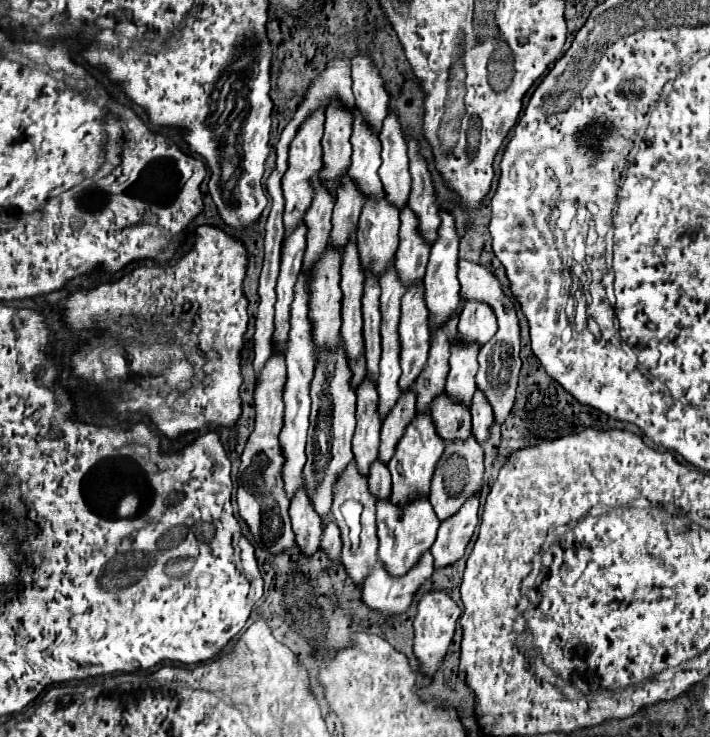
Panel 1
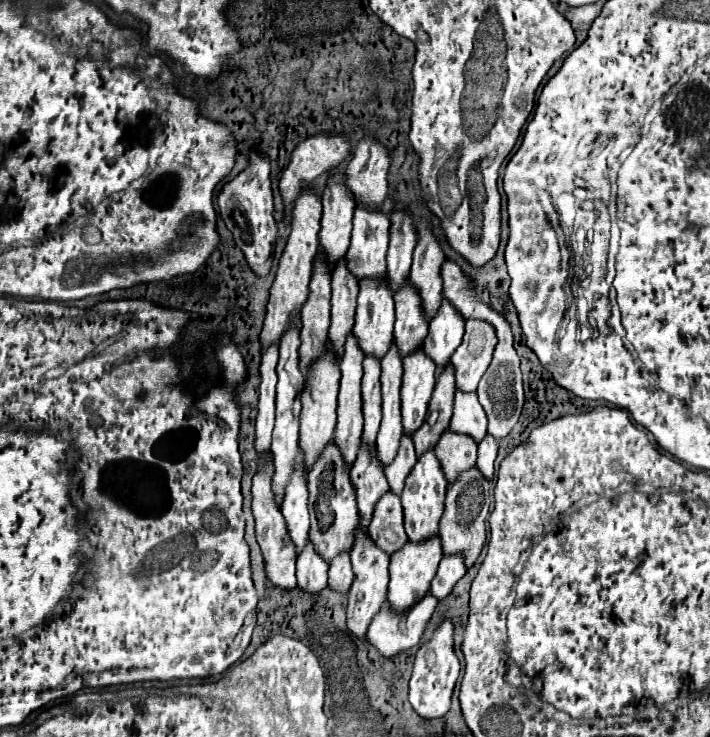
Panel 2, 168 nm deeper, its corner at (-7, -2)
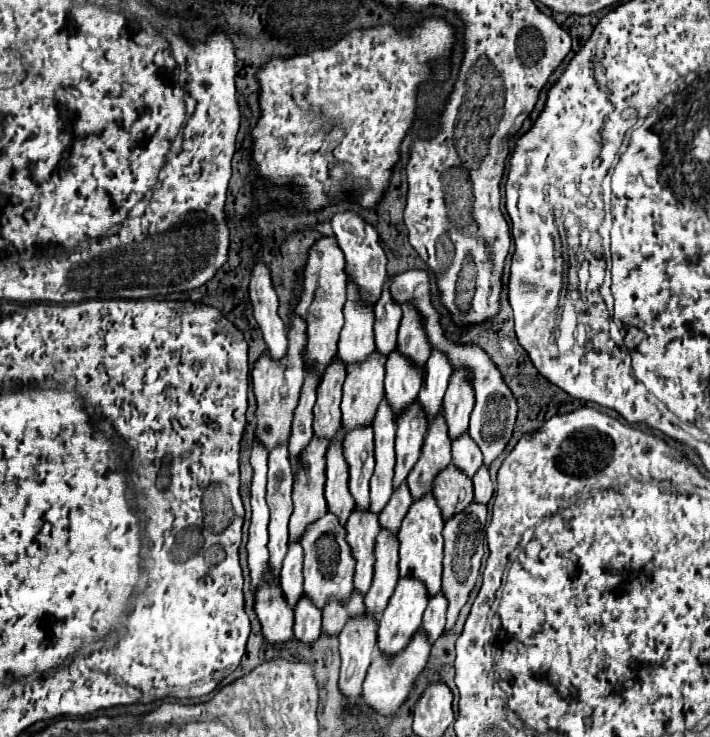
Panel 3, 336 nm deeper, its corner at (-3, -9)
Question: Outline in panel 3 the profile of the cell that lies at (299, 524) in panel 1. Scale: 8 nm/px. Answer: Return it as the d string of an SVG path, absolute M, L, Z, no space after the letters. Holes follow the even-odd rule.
M300 598L300 602L296 604L294 610L296 622L294 622L294 638L302 644L312 644L320 638L322 630L320 630L320 618L322 612L316 610L316 606L312 606L312 602L308 602L308 598Z

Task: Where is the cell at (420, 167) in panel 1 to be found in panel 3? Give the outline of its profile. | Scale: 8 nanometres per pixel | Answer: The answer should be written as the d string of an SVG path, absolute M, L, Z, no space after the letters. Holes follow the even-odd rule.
M402 306L404 316L400 322L400 332L398 332L398 352L406 356L412 366L418 370L424 370L426 360L430 358L430 346L428 338L424 334L424 328L420 326L420 314L412 310L412 306Z

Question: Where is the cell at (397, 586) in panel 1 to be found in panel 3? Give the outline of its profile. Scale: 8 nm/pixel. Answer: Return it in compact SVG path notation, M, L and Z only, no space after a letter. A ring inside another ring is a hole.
M418 630L416 638L412 640L412 646L408 646L408 650L404 650L404 654L400 654L400 658L396 658L396 662L392 662L392 666L384 666L384 662L380 662L380 658L374 658L368 670L368 676L364 680L364 702L366 706L380 714L380 716L394 716L402 704L410 698L410 694L414 692L416 680L422 674L422 670L426 668L430 656L430 646L428 642L424 642L424 632Z

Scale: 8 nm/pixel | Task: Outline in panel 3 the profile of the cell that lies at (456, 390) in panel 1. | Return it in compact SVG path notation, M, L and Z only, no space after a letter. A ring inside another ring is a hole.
M468 434L452 442L452 466L464 472L468 478L472 478L482 466L480 448L476 448L476 444L472 442L472 438L468 438Z

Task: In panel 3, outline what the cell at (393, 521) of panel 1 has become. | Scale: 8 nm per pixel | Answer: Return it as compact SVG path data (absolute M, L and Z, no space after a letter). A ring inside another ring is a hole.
M412 578L398 580L390 604L378 622L378 650L388 656L400 654L418 632L426 606L428 596L420 582L412 582Z

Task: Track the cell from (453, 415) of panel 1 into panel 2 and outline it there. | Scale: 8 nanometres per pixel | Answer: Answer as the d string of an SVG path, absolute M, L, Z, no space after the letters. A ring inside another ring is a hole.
M446 429L436 443L436 457L440 459L448 481L456 479L460 471L466 471L476 463L476 441L470 435L454 433Z

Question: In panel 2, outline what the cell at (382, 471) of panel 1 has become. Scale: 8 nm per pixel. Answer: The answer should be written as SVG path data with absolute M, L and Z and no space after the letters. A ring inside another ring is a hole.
M388 491L378 499L372 521L368 525L368 533L372 535L372 539L376 539L376 545L384 549L388 555L398 551L406 543L408 537L404 535L402 525L400 495Z

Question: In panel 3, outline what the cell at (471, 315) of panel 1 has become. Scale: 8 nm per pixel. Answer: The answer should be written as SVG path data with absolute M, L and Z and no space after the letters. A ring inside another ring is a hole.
M456 370L444 396L444 420L448 424L450 440L460 438L468 430L472 406L472 386L468 386L468 382L464 382L464 374Z

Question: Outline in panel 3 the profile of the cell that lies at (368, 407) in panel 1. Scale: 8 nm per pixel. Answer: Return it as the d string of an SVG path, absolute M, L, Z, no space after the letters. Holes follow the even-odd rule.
M358 510L352 512L352 518L348 520L348 526L346 526L346 542L350 544L350 550L352 550L352 556L356 560L356 572L354 572L354 588L364 596L368 590L370 590L370 584L372 584L372 576L374 576L374 546L376 546L376 536L380 532L380 526L378 526L378 516L370 514L370 512L364 512L360 514Z

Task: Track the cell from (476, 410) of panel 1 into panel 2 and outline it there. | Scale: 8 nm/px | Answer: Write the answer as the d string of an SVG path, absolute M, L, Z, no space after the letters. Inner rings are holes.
M488 433L478 445L478 461L476 461L476 467L482 471L486 479L492 479L494 475L496 453L498 453L498 441Z

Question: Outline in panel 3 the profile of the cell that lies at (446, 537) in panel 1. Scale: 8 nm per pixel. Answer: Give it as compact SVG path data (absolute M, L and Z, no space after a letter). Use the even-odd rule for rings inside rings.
M436 594L436 598L430 598L428 608L424 612L424 622L422 622L422 630L428 638L430 644L436 642L436 638L444 632L444 624L446 624L446 598L440 594Z

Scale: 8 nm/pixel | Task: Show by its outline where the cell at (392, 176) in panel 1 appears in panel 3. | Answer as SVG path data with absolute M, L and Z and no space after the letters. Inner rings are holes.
M388 282L384 284L384 294L380 296L380 302L374 306L374 336L376 336L376 352L382 356L388 356L396 348L396 336L398 326L402 318L402 308L388 298Z

